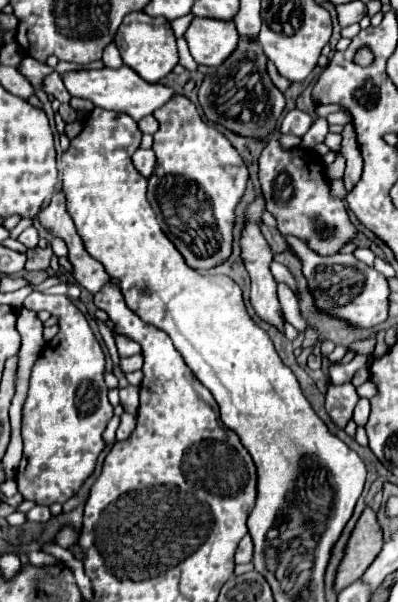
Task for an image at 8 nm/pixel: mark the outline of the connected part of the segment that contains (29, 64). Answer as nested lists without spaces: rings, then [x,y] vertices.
[[[25,55],[20,61],[20,65],[16,67],[18,73],[22,73],[24,77],[32,84],[35,89],[42,89],[42,81],[44,77],[54,71],[54,68],[46,63],[40,63],[32,57]]]

